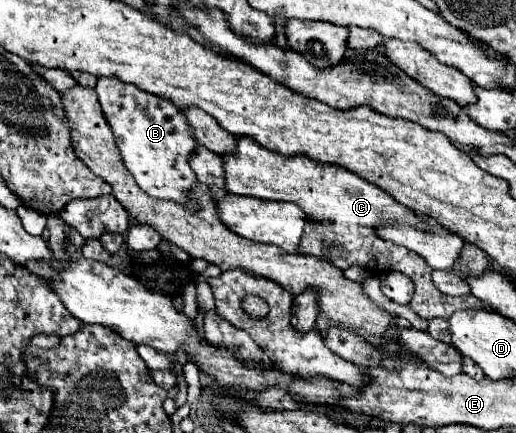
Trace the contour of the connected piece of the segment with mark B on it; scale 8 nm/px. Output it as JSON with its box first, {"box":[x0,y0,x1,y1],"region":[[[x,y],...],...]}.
{"box":[96,77,198,209],"region":[[[116,77],[98,79],[96,93],[102,113],[114,133],[122,161],[134,175],[138,187],[154,199],[168,199],[188,209],[196,209],[190,191],[198,179],[194,177],[188,159],[190,153],[198,149],[198,143],[194,141],[194,133],[190,133],[190,125],[186,125],[182,111],[170,101],[144,93],[134,85],[118,81]]]}

